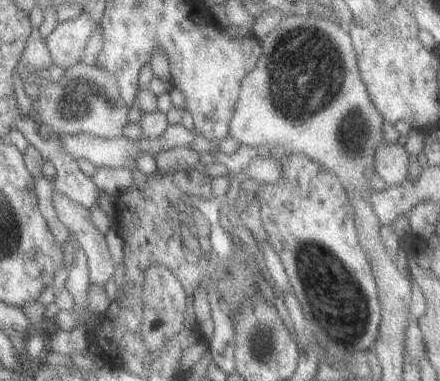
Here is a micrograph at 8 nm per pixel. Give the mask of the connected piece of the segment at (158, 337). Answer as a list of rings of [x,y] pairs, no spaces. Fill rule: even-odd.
[[[159,264],[148,267],[144,273],[144,314],[145,321],[142,328],[143,343],[148,351],[156,351],[180,331],[183,326],[183,315],[186,311],[186,297],[180,283],[171,272]]]

